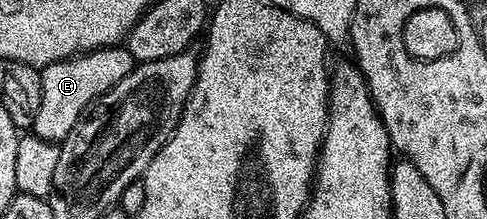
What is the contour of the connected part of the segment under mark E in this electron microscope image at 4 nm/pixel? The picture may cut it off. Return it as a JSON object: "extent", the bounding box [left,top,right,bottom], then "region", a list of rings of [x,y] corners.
{"extent":[33,44,136,143],"region":[[[119,44],[41,67],[42,99],[40,112],[36,112],[34,117],[33,133],[46,142],[61,143],[82,121],[92,104],[97,103],[103,94],[108,93],[117,82],[124,80],[124,76],[134,71],[135,65],[136,59],[130,55],[130,51],[125,45]]]}

